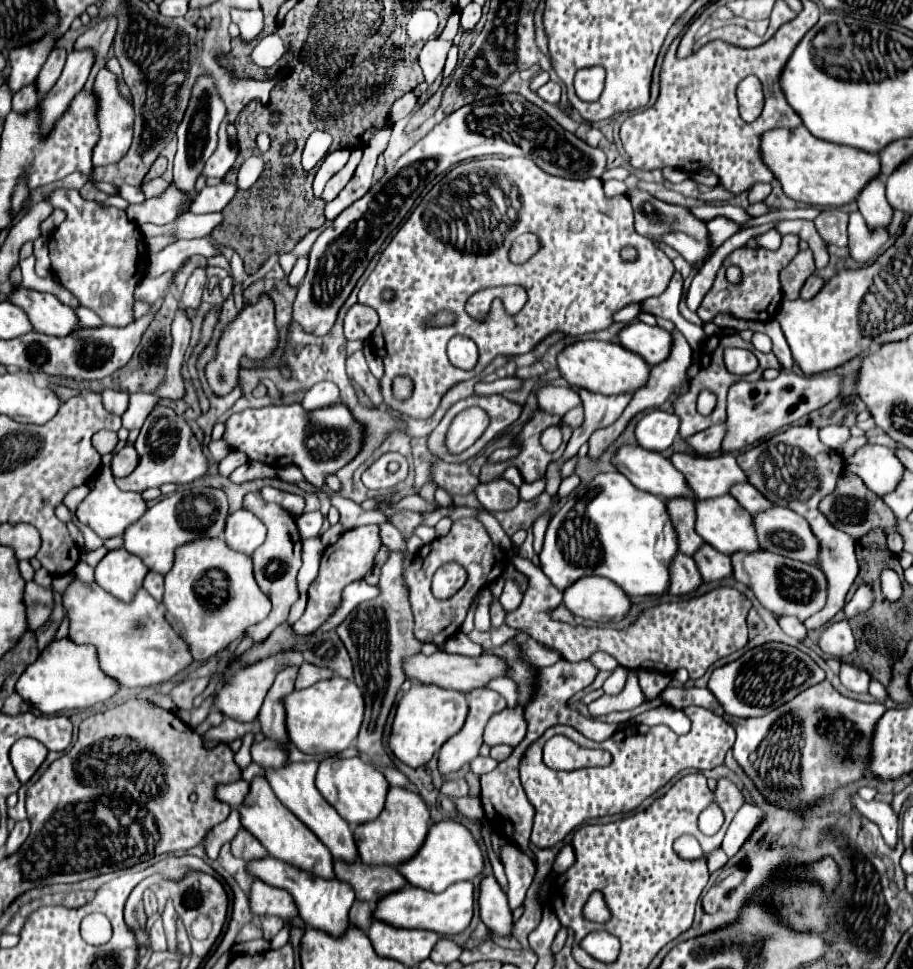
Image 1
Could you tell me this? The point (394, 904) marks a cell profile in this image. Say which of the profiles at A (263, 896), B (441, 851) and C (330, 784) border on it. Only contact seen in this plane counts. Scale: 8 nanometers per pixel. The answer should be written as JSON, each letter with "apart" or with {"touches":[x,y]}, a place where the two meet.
{"A":"apart","B":{"touches":[436,892]},"C":"apart"}

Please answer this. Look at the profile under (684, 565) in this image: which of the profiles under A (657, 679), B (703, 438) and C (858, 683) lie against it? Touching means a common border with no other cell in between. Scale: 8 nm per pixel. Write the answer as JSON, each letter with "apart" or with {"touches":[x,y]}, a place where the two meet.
{"A":"apart","B":"apart","C":"apart"}

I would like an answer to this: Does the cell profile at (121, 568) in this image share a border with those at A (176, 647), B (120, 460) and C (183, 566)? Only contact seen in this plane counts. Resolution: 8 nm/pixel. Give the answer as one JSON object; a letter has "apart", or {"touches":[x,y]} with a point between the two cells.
{"A":{"touches":[114,595]},"B":"apart","C":"apart"}

